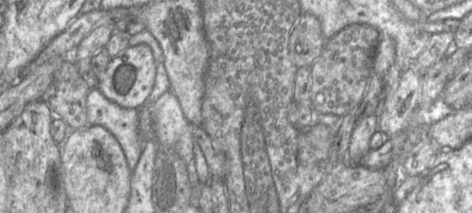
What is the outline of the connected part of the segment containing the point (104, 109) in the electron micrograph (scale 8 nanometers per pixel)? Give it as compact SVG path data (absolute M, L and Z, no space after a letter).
M95 87L90 89L87 97L87 119L89 125L103 126L115 136L130 171L134 172L144 150L138 131L138 109L119 106Z

